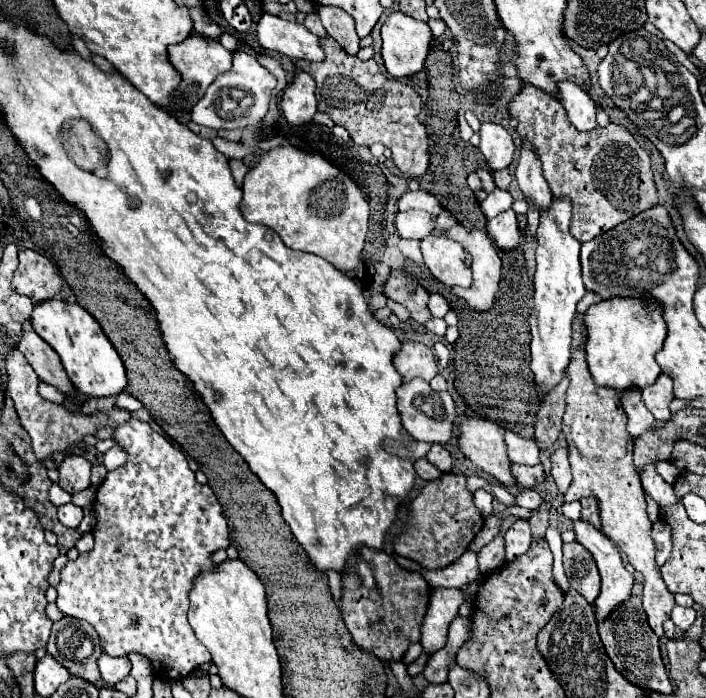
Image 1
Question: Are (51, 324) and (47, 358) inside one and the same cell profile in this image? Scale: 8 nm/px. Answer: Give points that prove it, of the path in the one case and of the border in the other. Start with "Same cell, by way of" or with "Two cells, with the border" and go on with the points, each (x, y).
Two cells, with the border (28, 323), (60, 356), (64, 369), (77, 390)

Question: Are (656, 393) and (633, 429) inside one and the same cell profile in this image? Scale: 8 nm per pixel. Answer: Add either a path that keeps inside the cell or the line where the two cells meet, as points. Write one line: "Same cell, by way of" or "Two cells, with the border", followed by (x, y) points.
Two cells, with the border (641, 390), (641, 396), (643, 397), (646, 407), (654, 416), (656, 425)

